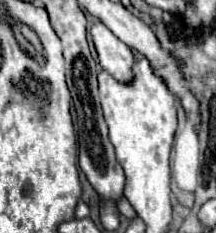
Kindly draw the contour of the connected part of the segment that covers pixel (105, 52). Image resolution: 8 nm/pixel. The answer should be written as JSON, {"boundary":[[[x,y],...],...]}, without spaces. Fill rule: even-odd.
{"boundary":[[[96,23],[90,29],[98,61],[100,65],[118,81],[132,79],[132,63],[134,63],[134,53],[126,43],[122,43],[104,23]]]}

